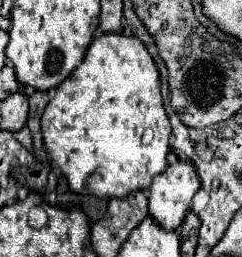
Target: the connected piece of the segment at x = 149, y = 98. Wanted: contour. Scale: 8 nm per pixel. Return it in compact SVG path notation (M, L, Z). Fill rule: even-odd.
M98 33L80 67L56 87L52 101L46 105L42 115L42 135L46 151L62 169L74 193L92 193L96 197L110 199L124 197L134 189L150 187L152 179L164 173L168 165L170 123L162 103L160 73L146 45L138 37L130 37L126 33ZM146 127L154 131L154 139L148 145L142 143L142 131Z

